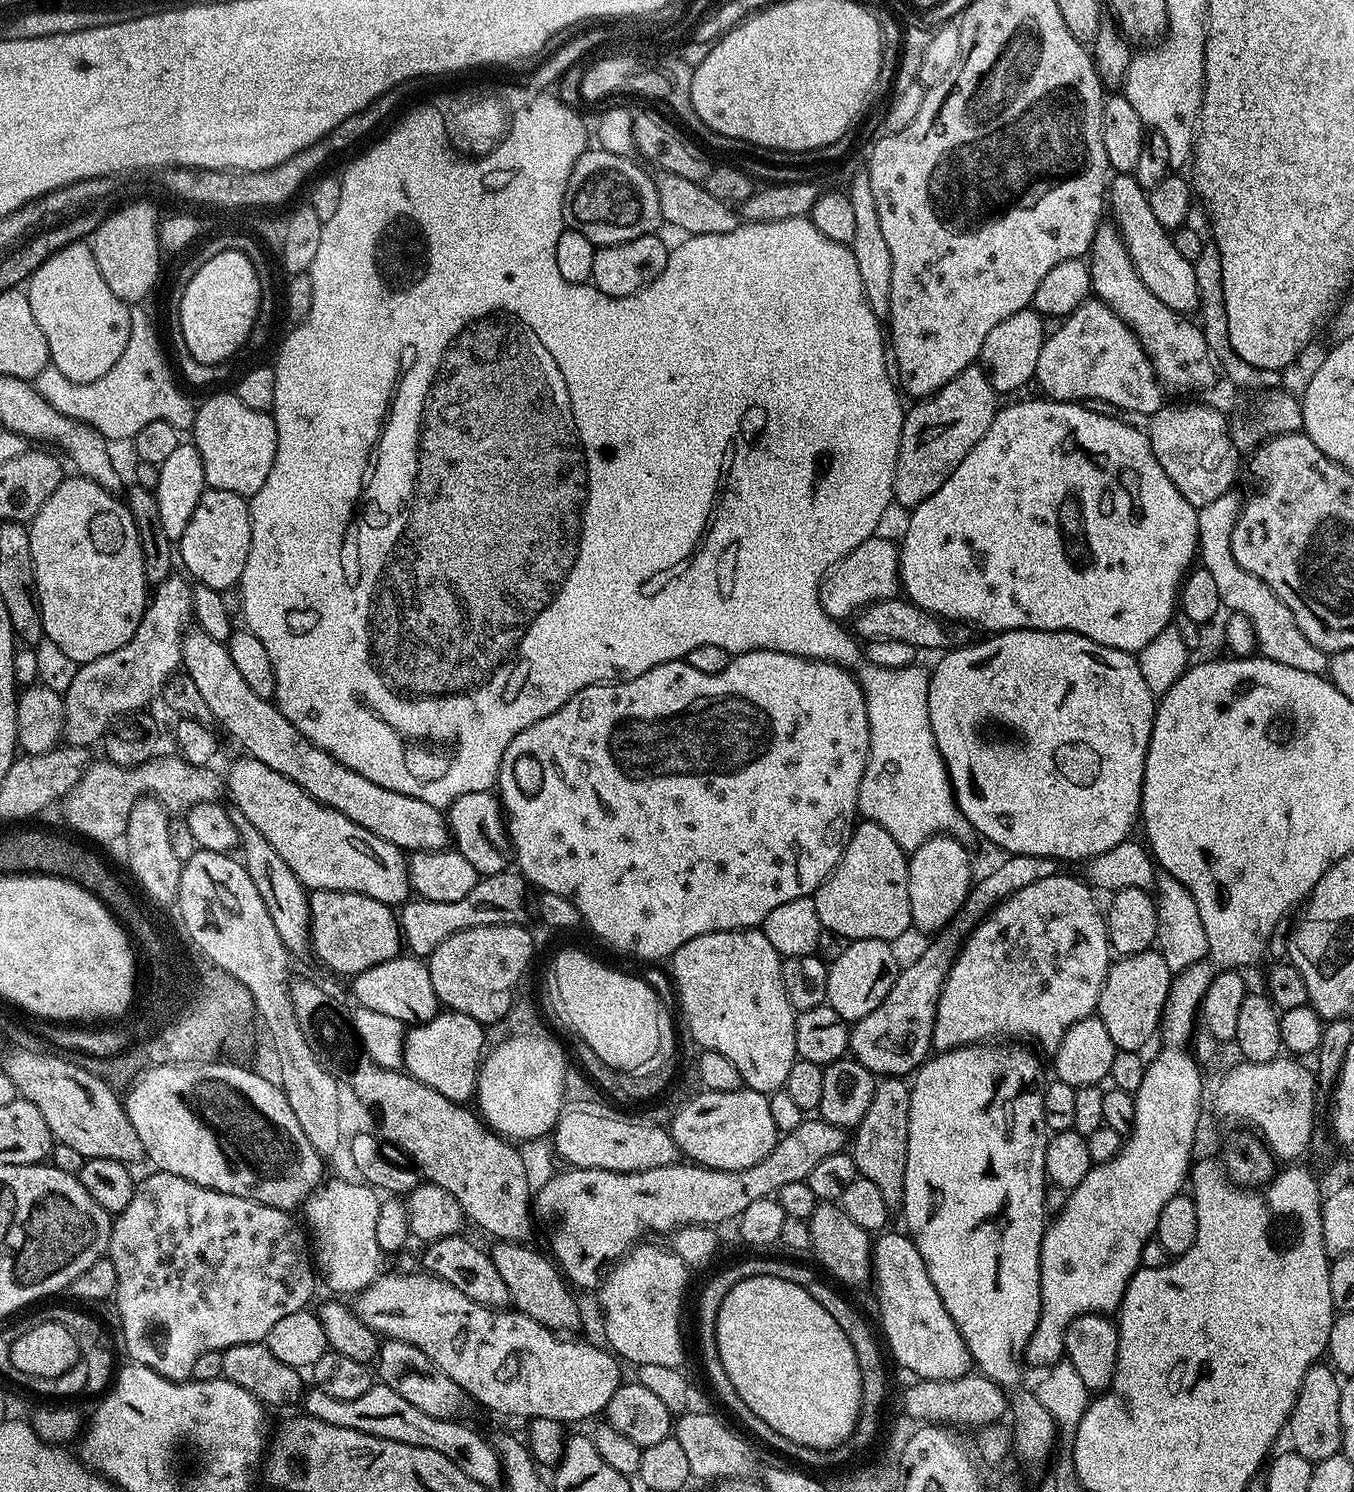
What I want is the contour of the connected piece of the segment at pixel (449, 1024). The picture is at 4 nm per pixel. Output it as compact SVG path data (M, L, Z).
M441 1010L436 1017L407 1029L404 1037L403 1067L418 1082L432 1087L450 1100L471 1101L476 1095L476 1081L480 1072L484 1048L485 1025L461 1012Z

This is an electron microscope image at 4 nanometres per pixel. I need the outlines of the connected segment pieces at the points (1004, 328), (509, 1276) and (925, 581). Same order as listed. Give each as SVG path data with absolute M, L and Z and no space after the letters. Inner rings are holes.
M1027 307L1018 314L1010 314L1003 322L998 322L990 334L986 334L986 342L982 342L979 363L985 376L997 394L1016 392L1023 384L1032 384L1038 366L1038 354L1042 354L1042 346L1046 339L1044 332L1045 317Z
M501 1240L492 1245L494 1246L490 1248L490 1255L494 1267L498 1269L498 1274L502 1274L502 1279L510 1290L511 1307L515 1311L533 1316L546 1327L564 1334L571 1333L571 1328L579 1326L580 1308L572 1297L573 1289L564 1279L560 1269L543 1251L535 1252L534 1249L527 1248L529 1245L524 1242L512 1243Z
M1039 399L1020 400L1005 408L1003 405L994 422L990 422L990 430L986 430L978 446L974 446L970 454L958 462L950 478L946 478L946 482L942 482L942 486L926 498L926 502L911 509L909 516L912 517L904 528L904 541L898 544L903 595L929 616L969 626L981 624L992 634L1013 632L1015 628L1029 628L1035 632L1077 632L1079 636L1090 638L1102 646L1138 654L1146 642L1158 638L1158 634L1173 623L1172 611L1175 613L1178 608L1181 583L1198 556L1198 509L1179 493L1174 482L1166 476L1151 449L1147 431L1139 432L1134 425L1119 420L1124 419L1119 415L1107 416L1080 402Z

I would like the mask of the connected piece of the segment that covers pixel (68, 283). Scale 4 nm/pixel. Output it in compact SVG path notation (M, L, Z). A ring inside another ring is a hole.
M87 243L68 244L46 258L46 262L28 277L26 291L30 310L34 310L34 319L42 326L42 334L46 334L46 346L50 346L51 367L62 370L70 382L94 382L122 358L122 350L126 350L126 342L130 342L132 314L129 305L106 286L106 278L102 278L102 270L98 270L98 262L94 262L94 254Z

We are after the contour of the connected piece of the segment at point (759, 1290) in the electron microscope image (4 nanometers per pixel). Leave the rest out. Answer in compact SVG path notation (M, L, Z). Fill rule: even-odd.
M771 1274L751 1276L738 1282L730 1290L730 1294L726 1294L726 1298L722 1298L722 1306L718 1306L716 1345L718 1354L722 1358L722 1366L728 1375L728 1381L732 1383L734 1390L738 1390L738 1398L742 1398L742 1402L746 1402L746 1406L750 1406L750 1410L754 1410L754 1414L758 1414L758 1418L762 1418L762 1422L767 1422L773 1430L778 1430L778 1434L790 1438L790 1442L798 1442L802 1446L811 1448L837 1448L852 1437L852 1431L856 1429L856 1423L860 1417L862 1382L858 1374L858 1358L854 1358L854 1346L850 1346L850 1338L846 1338L846 1334L842 1334L842 1326L838 1326L838 1322L834 1322L834 1318L830 1318L826 1306L818 1306L818 1302L814 1302L814 1298L810 1298L803 1283L795 1284L792 1280L783 1280L782 1277L771 1276Z

